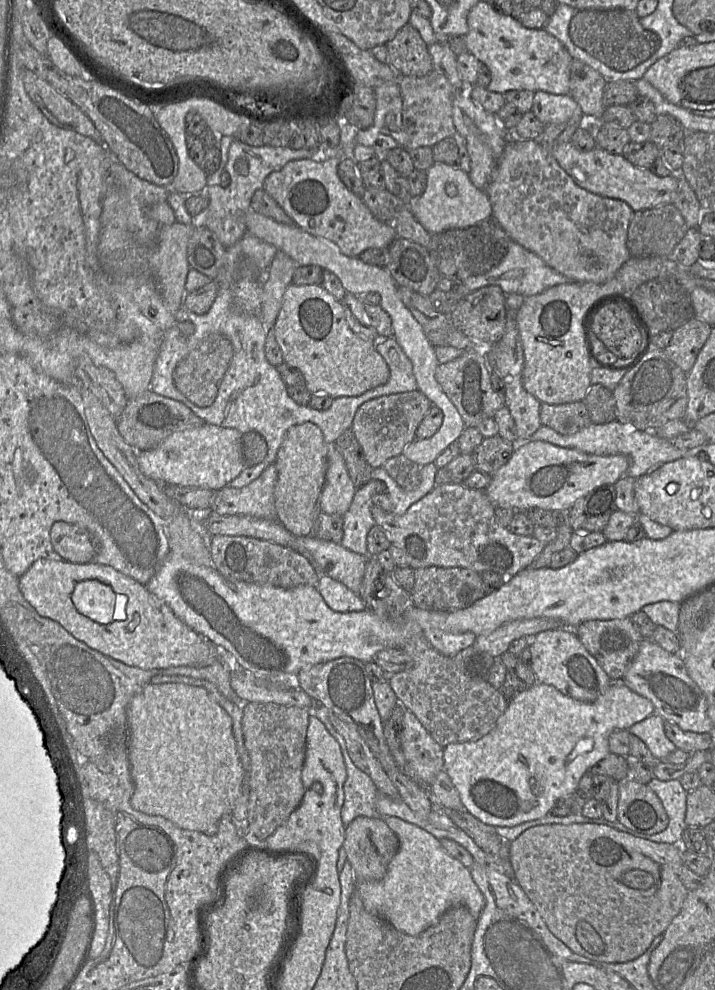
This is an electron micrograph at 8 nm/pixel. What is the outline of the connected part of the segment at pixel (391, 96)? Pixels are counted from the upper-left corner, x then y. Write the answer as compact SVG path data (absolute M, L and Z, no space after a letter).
M435 70L422 77L399 75L396 80L374 88L376 110L373 125L383 134L394 138L406 150L433 147L439 141L456 134L452 103L457 91L462 90L456 89L445 76Z

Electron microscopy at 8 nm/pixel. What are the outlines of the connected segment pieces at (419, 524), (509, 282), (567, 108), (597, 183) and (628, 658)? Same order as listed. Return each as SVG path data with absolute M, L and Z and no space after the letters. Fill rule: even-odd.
M463 483L435 486L403 515L386 512L376 505L372 506L371 511L375 525L384 529L391 543L403 551L409 567L413 569L430 566L462 567L478 573L493 571L507 578L527 568L546 546L533 536L514 534L508 528L499 525L495 519L495 505L485 491L469 488Z
M511 240L509 242L508 251L504 259L497 267L493 268L492 270L488 271L483 275L468 278L462 284L464 285L464 296L485 286L499 286L505 295L514 293L514 294L520 294L524 297L529 297L529 296L537 295L545 291L546 289L556 286L558 284L564 284L567 282L576 282L576 281L570 281L567 277L565 277L561 273L557 272L556 270L552 269L550 266L548 266L544 262L544 260L541 257L539 257L537 254L529 251L528 249L524 248L523 246Z
M536 91L531 110L542 123L549 125L567 122L577 108L580 108L580 106L570 94L552 94L545 91Z
M571 141L549 149L563 170L585 190L626 202L634 212L672 204L679 186L678 173L666 177L633 165L622 154L617 155L596 146L589 151L575 147Z
M630 617L610 620L589 620L576 627L576 634L587 651L596 659L611 680L622 680L637 654L643 637Z

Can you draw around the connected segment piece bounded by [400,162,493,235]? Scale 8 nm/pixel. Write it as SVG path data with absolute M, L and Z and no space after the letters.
M434 162L426 173L427 186L424 193L412 197L408 205L401 205L400 208L408 208L428 233L434 235L468 228L492 217L492 206L485 190L476 188L467 172L442 162Z

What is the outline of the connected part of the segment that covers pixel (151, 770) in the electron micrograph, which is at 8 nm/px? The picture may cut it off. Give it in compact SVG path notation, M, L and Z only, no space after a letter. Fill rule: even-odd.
M166 682L143 686L129 703L127 719L128 758L135 786L132 807L145 814L162 816L182 829L215 835L221 817L232 813L244 781L230 715L203 687Z

